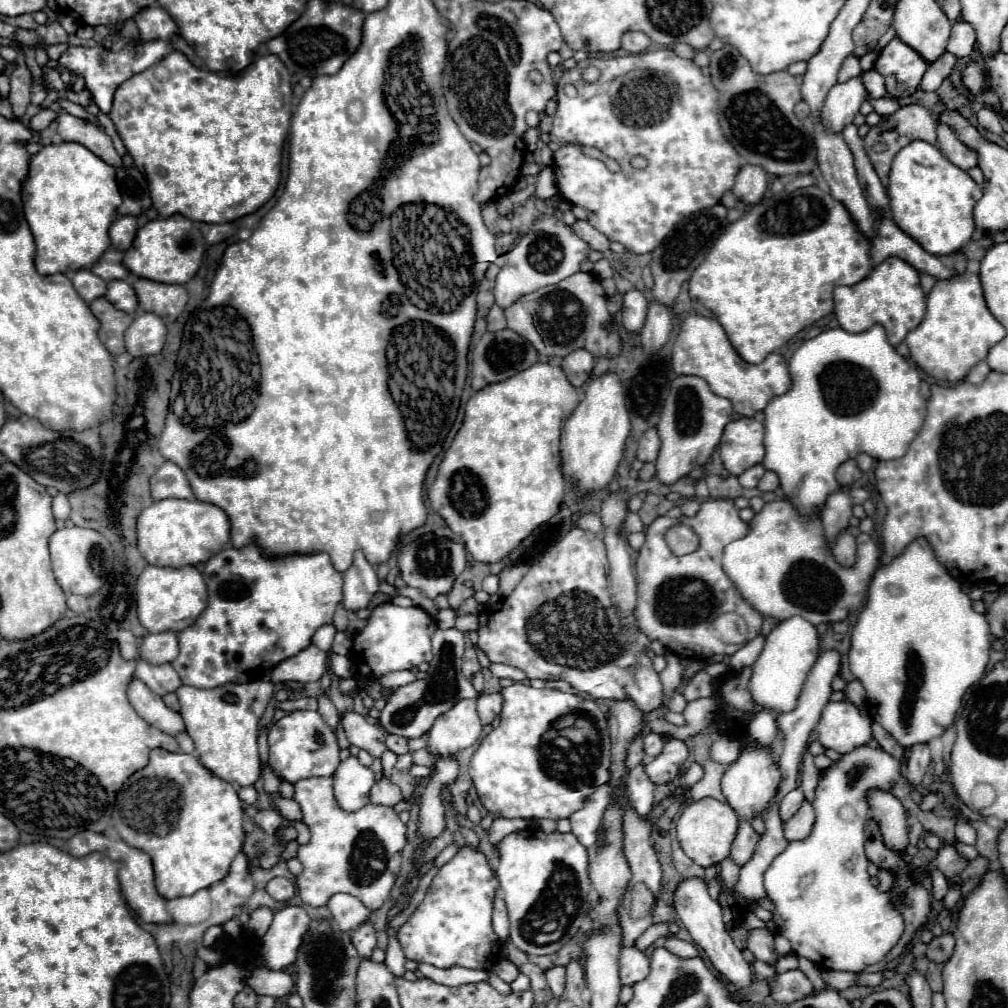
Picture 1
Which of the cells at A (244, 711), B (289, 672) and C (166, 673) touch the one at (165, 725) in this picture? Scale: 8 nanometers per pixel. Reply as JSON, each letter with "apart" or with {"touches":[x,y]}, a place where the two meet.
{"A":{"touches":[182,720]},"B":"apart","C":{"touches":[148,686]}}

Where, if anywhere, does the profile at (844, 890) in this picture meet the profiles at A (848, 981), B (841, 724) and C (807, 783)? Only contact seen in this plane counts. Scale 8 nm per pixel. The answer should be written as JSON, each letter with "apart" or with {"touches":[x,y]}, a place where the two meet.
{"A":{"touches":[840,970]},"B":{"touches":[856,748]},"C":{"touches":[816,787]}}

